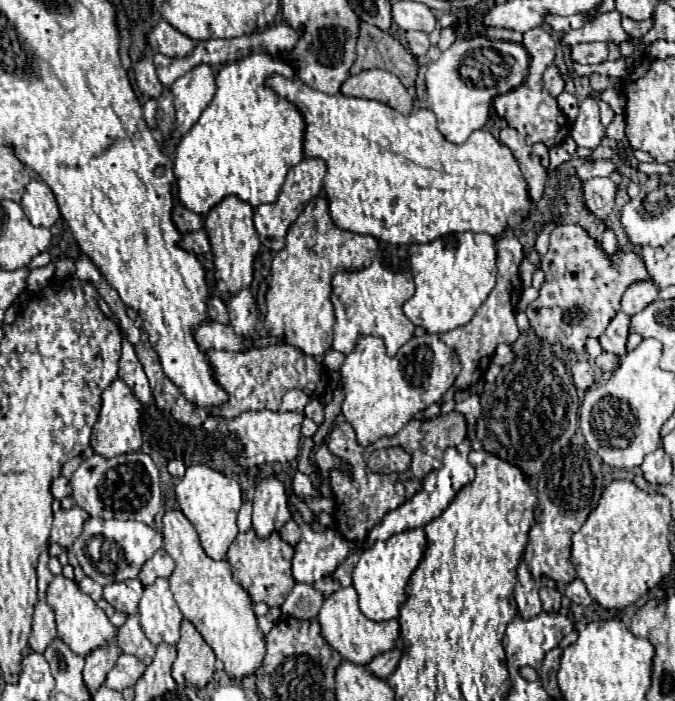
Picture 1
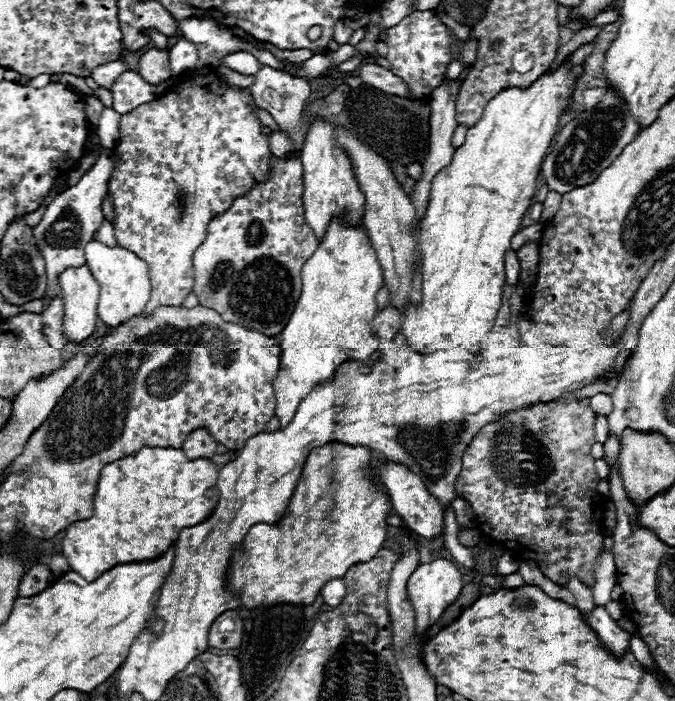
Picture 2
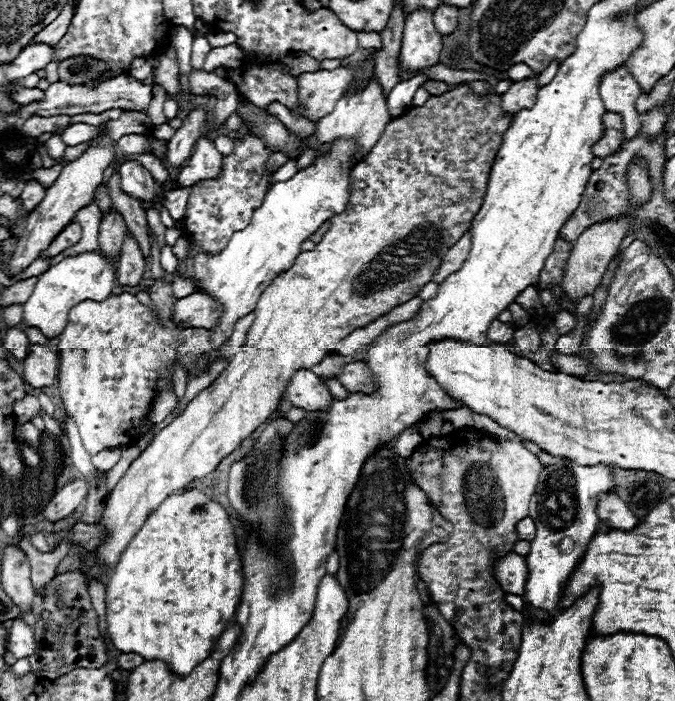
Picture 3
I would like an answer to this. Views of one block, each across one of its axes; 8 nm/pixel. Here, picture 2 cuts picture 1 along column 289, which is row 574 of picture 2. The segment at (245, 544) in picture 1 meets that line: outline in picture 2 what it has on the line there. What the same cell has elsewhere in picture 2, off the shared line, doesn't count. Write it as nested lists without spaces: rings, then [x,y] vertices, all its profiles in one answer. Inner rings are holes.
[[[556,400],[554,402],[544,402],[544,404],[536,404],[532,408],[524,408],[520,412],[512,412],[508,414],[506,418],[502,418],[500,422],[494,422],[494,424],[488,424],[480,430],[480,434],[472,440],[472,444],[468,446],[468,450],[464,452],[464,468],[460,472],[460,476],[457,478],[456,493],[462,495],[472,506],[474,514],[478,516],[478,522],[482,526],[486,526],[488,535],[502,542],[510,552],[514,552],[518,558],[522,560],[532,560],[536,562],[536,566],[544,572],[544,576],[548,576],[554,584],[558,586],[566,586],[566,582],[570,582],[570,578],[578,578],[582,584],[590,586],[594,584],[594,562],[598,558],[598,554],[604,552],[604,538],[606,538],[606,530],[604,530],[604,502],[600,502],[600,492],[596,490],[600,478],[596,476],[596,470],[594,470],[594,458],[590,456],[590,448],[592,444],[596,442],[594,440],[594,420],[596,420],[596,414],[592,412],[590,404],[586,400],[582,402],[568,402],[568,404],[558,404]]]

